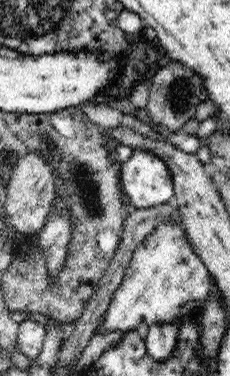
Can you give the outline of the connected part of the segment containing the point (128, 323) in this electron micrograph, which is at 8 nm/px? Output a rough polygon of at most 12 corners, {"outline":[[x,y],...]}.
{"outline":[[181,220],[134,252],[95,334],[145,336],[213,286]]}

